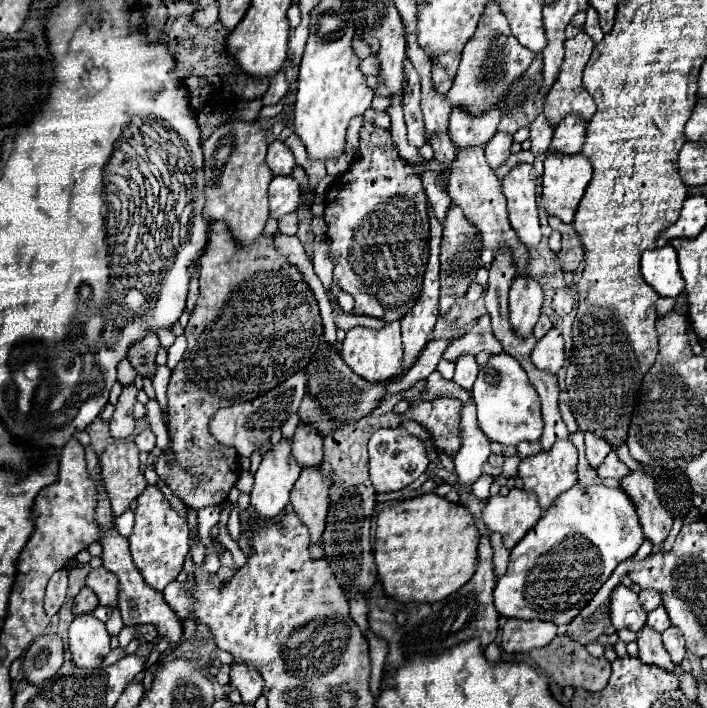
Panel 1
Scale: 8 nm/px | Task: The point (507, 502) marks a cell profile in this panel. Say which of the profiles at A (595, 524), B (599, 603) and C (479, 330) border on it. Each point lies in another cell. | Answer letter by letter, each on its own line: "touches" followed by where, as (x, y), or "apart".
A: touches (527, 532)
B: apart
C: apart

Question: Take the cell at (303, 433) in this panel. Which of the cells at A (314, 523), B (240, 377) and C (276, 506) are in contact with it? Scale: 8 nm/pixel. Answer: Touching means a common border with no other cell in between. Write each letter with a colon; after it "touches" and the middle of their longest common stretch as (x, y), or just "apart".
A: touches (310, 466)
B: apart
C: touches (293, 455)

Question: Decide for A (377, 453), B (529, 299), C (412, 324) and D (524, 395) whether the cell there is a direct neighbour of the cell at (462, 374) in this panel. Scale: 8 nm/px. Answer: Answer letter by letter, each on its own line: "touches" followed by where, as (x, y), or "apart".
A: apart
B: apart
C: apart
D: touches (475, 378)

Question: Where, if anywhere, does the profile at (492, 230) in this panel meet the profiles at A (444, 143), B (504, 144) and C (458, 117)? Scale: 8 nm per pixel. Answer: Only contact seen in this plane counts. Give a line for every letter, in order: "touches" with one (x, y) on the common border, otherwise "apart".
A: touches (454, 159)
B: touches (486, 160)
C: touches (470, 146)

